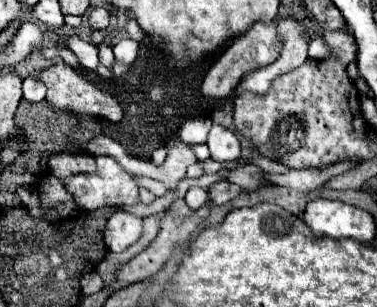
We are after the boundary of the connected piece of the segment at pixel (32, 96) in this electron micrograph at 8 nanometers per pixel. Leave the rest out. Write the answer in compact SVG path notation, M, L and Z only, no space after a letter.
M32 75L26 77L24 83L22 83L22 87L24 87L24 99L28 103L40 103L40 101L44 101L46 87L44 87L44 83L38 77L32 77Z

